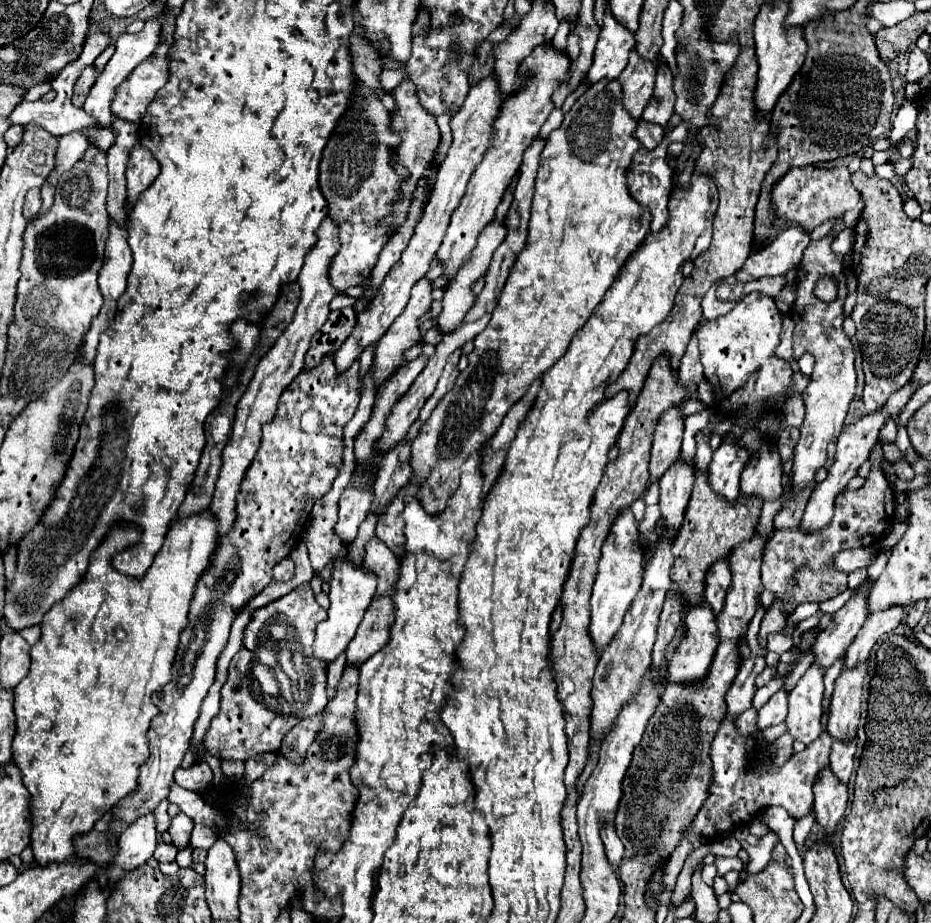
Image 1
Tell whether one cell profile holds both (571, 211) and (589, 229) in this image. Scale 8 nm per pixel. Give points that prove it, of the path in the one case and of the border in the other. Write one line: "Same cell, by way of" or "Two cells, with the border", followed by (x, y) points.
Same cell, by way of (584, 218)

